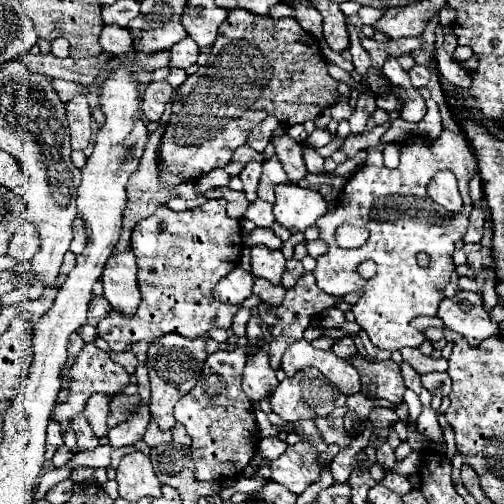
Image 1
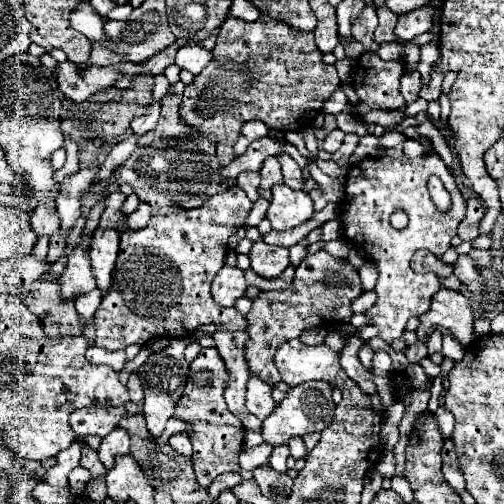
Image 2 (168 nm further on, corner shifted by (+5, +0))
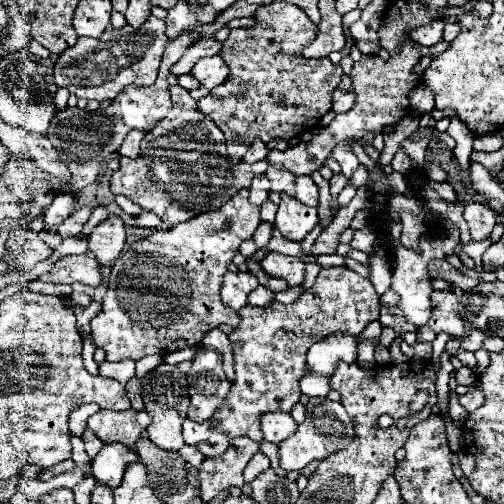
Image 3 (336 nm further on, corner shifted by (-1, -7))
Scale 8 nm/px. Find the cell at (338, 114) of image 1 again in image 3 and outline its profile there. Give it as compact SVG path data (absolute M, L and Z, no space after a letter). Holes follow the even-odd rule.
M344 75L342 83L336 87L334 91L334 99L332 99L332 111L334 113L346 113L352 103L354 103L356 95L354 95L354 89L352 89L352 81L348 75Z

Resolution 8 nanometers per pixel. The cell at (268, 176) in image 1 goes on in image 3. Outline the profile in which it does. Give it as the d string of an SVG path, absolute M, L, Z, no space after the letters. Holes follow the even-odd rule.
M268 167L266 171L266 177L270 179L272 187L270 187L270 199L274 203L278 203L278 197L280 193L288 193L288 195L294 195L294 175L290 171L284 171L284 169L272 169Z

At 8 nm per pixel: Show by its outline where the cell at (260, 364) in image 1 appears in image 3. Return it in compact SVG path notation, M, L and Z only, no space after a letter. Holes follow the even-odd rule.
M270 411L270 413L260 415L260 427L262 427L264 439L278 445L288 435L292 435L298 425L296 425L296 421L292 419L290 413L286 413L286 411Z

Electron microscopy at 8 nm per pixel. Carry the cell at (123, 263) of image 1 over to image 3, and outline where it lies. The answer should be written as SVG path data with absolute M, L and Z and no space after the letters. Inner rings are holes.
M110 215L90 233L90 251L96 255L102 267L110 267L122 255L124 241L126 241L126 231L122 219Z

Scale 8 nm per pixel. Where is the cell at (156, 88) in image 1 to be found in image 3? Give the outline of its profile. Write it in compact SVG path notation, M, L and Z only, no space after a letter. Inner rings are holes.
M140 131L128 133L128 137L124 139L122 147L118 149L120 155L126 155L126 157L138 157L140 155L140 141L142 141L142 137L134 137L134 135L142 135L142 133Z

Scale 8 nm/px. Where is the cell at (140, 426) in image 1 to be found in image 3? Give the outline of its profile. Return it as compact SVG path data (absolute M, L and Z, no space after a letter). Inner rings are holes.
M108 443L94 457L92 473L94 473L96 481L114 489L120 485L126 465L136 463L136 461L138 461L138 455L130 447L126 447L122 443Z

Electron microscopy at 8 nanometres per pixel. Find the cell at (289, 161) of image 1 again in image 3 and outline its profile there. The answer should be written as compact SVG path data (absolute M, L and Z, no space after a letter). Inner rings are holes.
M298 175L294 185L296 185L296 199L298 201L302 201L304 205L310 205L310 207L318 205L318 187L310 175Z

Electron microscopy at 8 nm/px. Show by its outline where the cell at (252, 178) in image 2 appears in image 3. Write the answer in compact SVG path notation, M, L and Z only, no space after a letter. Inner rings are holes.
M256 175L252 179L252 185L250 185L250 203L260 207L268 199L268 191L270 191L268 177L266 175Z

